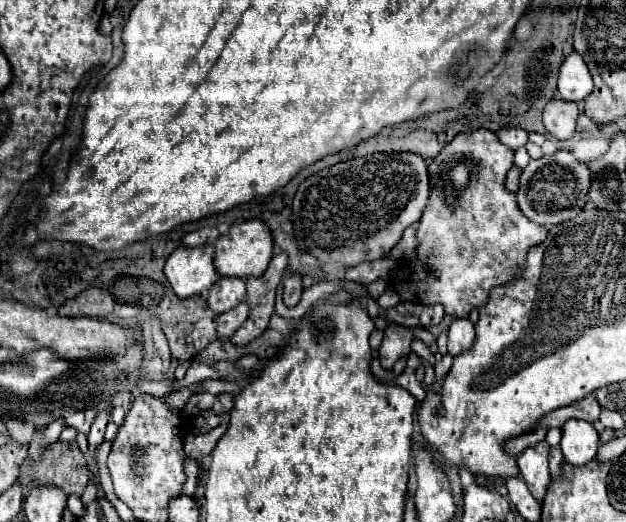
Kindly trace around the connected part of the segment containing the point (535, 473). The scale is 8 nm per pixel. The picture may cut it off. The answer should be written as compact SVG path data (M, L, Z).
M540 441L534 447L528 447L522 451L522 455L518 455L520 459L520 475L526 481L530 493L534 495L534 499L538 499L542 503L544 493L550 485L550 471L548 471L548 443Z

